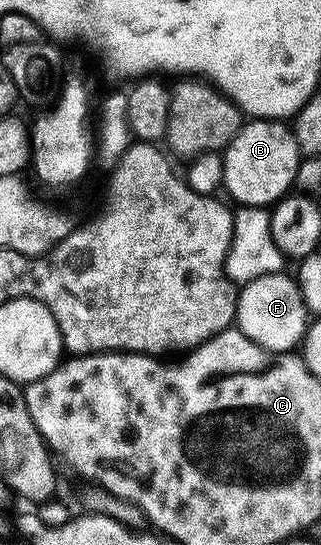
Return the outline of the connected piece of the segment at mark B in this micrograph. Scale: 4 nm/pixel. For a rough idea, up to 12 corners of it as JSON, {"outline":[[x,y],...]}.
{"outline":[[250,119],[224,150],[222,184],[239,206],[291,192],[289,124]]}

